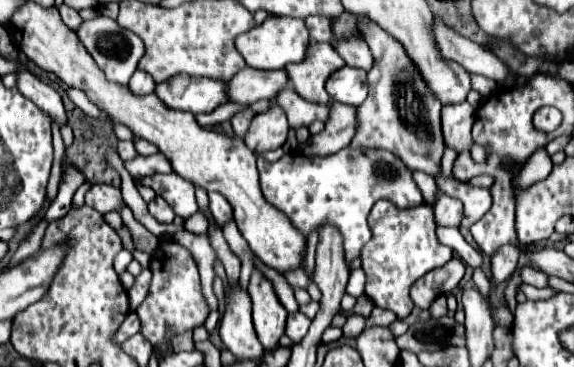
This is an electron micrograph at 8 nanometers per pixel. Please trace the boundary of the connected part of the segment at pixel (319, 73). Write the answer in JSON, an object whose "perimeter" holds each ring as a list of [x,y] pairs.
{"perimeter":[[[311,43],[307,55],[299,63],[285,67],[291,87],[311,103],[329,103],[329,93],[325,91],[325,81],[333,71],[343,67],[345,61],[333,49],[331,43]]]}

